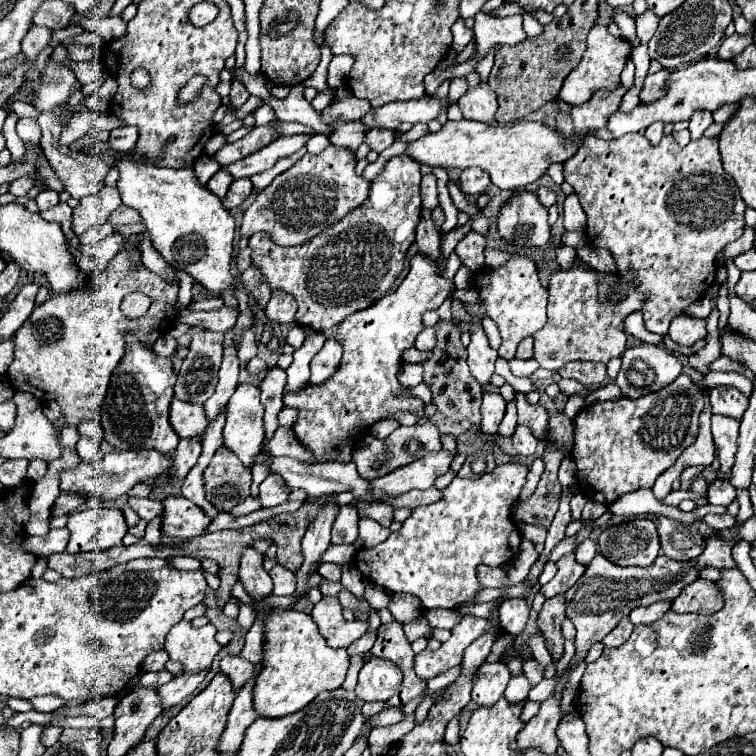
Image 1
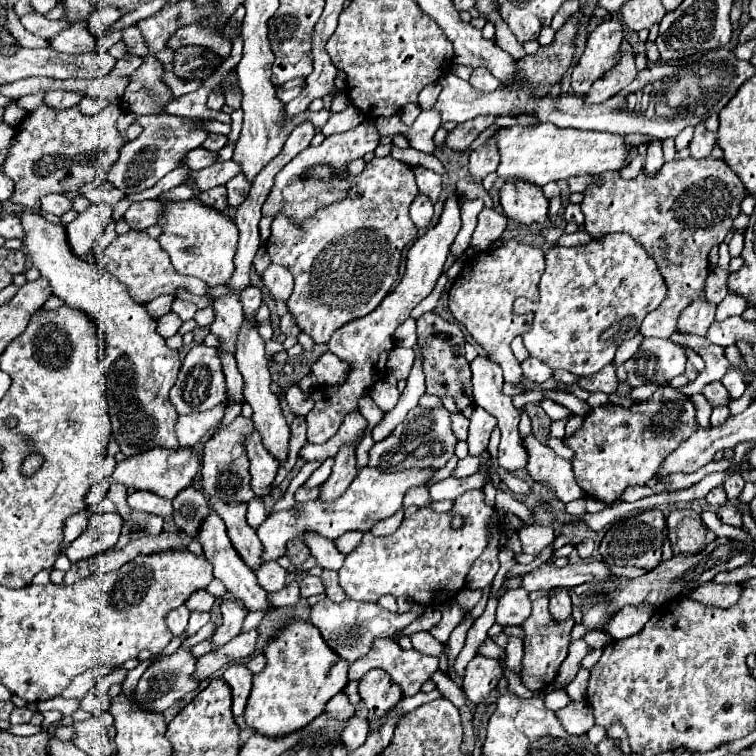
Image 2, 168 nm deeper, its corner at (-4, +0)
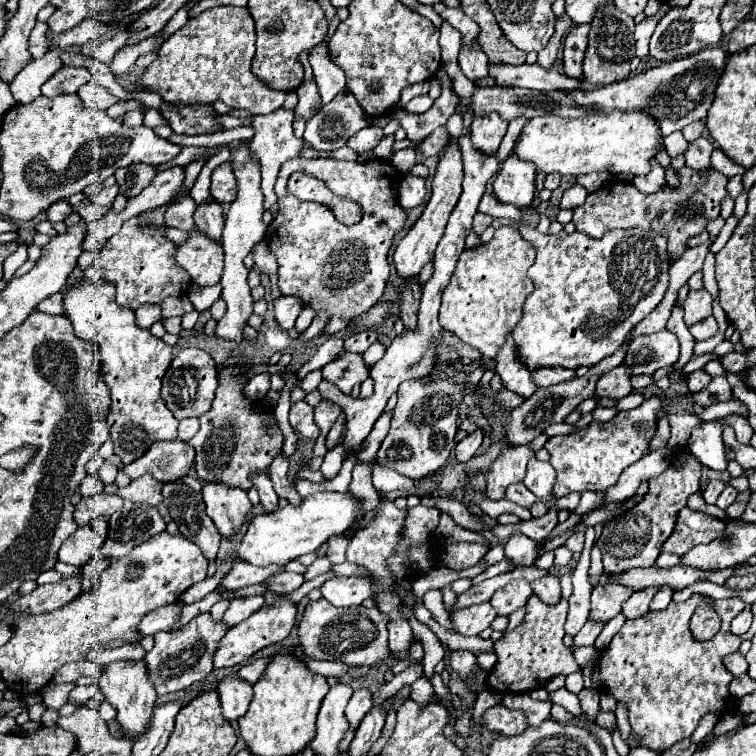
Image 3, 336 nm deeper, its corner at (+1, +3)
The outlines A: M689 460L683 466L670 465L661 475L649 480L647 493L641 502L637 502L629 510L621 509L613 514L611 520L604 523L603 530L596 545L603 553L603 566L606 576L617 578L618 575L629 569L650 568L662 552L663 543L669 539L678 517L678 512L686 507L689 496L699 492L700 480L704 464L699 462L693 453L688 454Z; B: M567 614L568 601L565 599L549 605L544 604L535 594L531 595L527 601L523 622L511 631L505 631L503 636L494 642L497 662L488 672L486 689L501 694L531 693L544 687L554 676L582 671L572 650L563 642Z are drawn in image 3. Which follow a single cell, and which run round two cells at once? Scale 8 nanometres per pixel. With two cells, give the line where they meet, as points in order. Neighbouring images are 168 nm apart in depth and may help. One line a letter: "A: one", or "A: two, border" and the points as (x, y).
A: one
B: one

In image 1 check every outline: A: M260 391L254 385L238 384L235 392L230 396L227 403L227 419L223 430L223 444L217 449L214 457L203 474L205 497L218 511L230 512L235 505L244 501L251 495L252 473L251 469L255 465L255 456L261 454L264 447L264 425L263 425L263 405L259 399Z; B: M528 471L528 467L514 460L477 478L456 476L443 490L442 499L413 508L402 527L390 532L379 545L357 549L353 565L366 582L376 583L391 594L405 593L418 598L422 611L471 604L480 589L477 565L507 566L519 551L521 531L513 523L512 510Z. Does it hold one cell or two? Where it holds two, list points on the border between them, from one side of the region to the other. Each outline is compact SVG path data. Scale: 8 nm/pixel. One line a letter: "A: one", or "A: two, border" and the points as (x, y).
A: two, border (223, 444), (237, 457), (250, 470)
B: one

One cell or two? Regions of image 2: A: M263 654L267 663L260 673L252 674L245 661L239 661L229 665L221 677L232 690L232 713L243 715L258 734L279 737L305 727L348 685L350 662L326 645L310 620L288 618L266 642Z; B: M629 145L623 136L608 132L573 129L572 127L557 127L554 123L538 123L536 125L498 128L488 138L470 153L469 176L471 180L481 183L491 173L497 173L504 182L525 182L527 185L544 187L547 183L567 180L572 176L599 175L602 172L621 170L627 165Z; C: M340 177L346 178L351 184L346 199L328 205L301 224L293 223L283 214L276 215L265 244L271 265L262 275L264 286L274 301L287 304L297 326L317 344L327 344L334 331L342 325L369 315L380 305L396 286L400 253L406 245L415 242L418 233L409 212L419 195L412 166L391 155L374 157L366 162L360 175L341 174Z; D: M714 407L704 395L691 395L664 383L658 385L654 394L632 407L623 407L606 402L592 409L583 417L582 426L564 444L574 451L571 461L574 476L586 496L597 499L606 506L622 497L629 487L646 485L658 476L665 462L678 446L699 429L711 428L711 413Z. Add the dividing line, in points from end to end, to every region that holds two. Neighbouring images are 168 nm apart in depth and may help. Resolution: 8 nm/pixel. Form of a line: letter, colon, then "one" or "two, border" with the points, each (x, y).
A: two, border (253, 674), (252, 686), (247, 696), (243, 714)
B: two, border (491, 138), (499, 158), (495, 172)
C: two, border (271, 264), (282, 265), (293, 279), (293, 288), (286, 301), (287, 303)
D: two, border (690, 397), (695, 406), (695, 420), (699, 426)

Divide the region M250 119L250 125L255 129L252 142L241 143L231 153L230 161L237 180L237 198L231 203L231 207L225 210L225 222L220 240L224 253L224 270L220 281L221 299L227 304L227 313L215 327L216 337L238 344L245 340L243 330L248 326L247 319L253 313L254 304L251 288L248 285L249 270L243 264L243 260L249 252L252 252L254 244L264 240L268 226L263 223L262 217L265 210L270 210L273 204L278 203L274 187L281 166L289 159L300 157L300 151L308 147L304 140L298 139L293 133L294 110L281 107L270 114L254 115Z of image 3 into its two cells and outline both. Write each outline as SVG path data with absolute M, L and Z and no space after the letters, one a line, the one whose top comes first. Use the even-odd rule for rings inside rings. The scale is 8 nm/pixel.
M284 107L278 108L270 114L254 115L251 119L251 127L255 129L254 138L250 142L250 155L258 163L258 171L261 176L261 190L264 196L263 207L270 210L273 204L278 203L274 187L280 172L280 168L287 160L300 157L300 151L308 144L295 137L292 122L294 120L294 110L287 110Z
M241 143L231 153L234 173L237 180L237 198L231 203L231 207L225 210L224 228L220 243L224 253L224 270L220 284L222 286L221 299L224 300L227 313L219 320L215 327L215 336L234 341L238 344L245 340L243 335L244 327L248 326L247 319L253 313L253 298L251 288L248 285L249 270L243 264L244 258L252 252L254 244L264 240L266 228L263 223L263 214L266 208L263 207L264 196L261 190L261 176L258 171L258 163L250 155L250 145Z

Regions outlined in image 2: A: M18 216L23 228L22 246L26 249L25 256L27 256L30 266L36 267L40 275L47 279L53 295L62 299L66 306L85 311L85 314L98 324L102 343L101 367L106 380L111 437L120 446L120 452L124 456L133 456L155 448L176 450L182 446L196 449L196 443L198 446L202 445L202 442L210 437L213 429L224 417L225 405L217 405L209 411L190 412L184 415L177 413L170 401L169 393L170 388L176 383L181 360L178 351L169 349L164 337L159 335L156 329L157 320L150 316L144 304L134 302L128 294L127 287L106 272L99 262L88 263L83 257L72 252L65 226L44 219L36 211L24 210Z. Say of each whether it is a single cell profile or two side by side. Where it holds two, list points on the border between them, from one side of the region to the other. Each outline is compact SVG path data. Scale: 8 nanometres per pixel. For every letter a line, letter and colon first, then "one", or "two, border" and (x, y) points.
A: two, border (179, 415), (175, 420), (173, 429), (180, 446)

